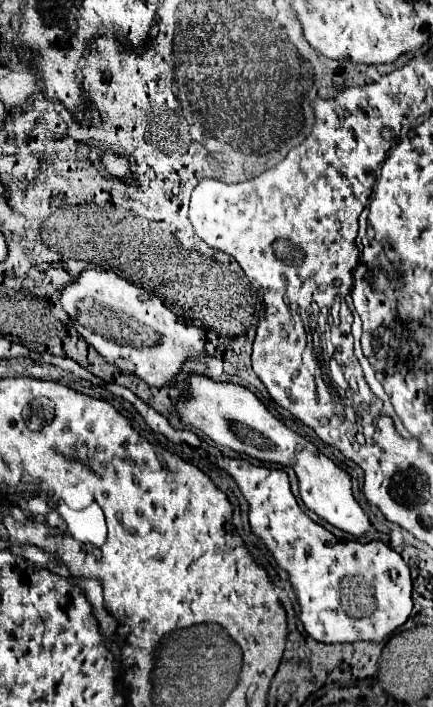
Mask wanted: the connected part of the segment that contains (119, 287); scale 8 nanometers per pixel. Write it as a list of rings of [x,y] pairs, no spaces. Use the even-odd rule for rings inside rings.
[[[86,269],[82,275],[62,289],[62,307],[68,311],[70,319],[74,321],[76,331],[86,339],[88,345],[92,345],[98,353],[106,357],[106,361],[116,363],[118,359],[126,359],[134,367],[134,375],[138,375],[142,381],[154,387],[174,385],[176,375],[182,371],[184,363],[188,359],[192,361],[204,361],[206,359],[206,331],[196,325],[188,325],[182,317],[172,313],[156,295],[128,283],[126,279],[118,277],[114,271],[98,271],[98,269]]]

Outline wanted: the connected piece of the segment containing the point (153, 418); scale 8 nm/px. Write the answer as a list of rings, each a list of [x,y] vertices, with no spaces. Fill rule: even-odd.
[[[134,397],[132,403],[134,403],[134,407],[140,411],[140,415],[144,417],[144,421],[146,421],[154,431],[166,435],[170,441],[176,441],[176,443],[186,441],[186,443],[192,445],[192,441],[194,441],[194,433],[192,433],[192,431],[186,431],[186,433],[176,431],[176,429],[168,423],[168,419],[166,419],[164,415],[160,415],[158,411],[154,411],[150,405],[146,405],[146,403],[144,403],[142,399],[138,399],[138,397]]]

